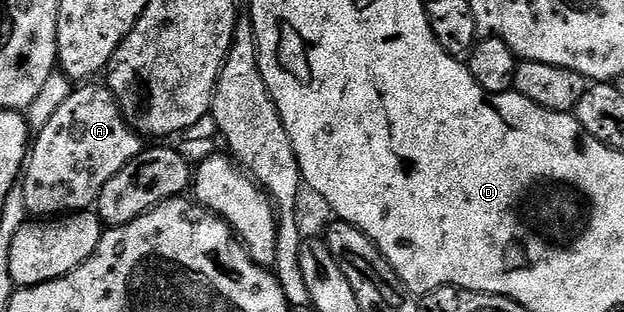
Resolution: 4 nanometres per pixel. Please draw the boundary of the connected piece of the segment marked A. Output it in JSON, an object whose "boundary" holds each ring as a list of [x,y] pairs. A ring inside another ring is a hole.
{"boundary":[[[87,82],[67,96],[55,108],[55,113],[48,118],[34,137],[29,148],[27,163],[21,173],[21,192],[23,204],[35,218],[58,218],[72,212],[86,212],[96,207],[101,190],[121,166],[133,162],[137,154],[145,147],[144,137],[127,124],[123,111],[110,88],[99,82]]]}

